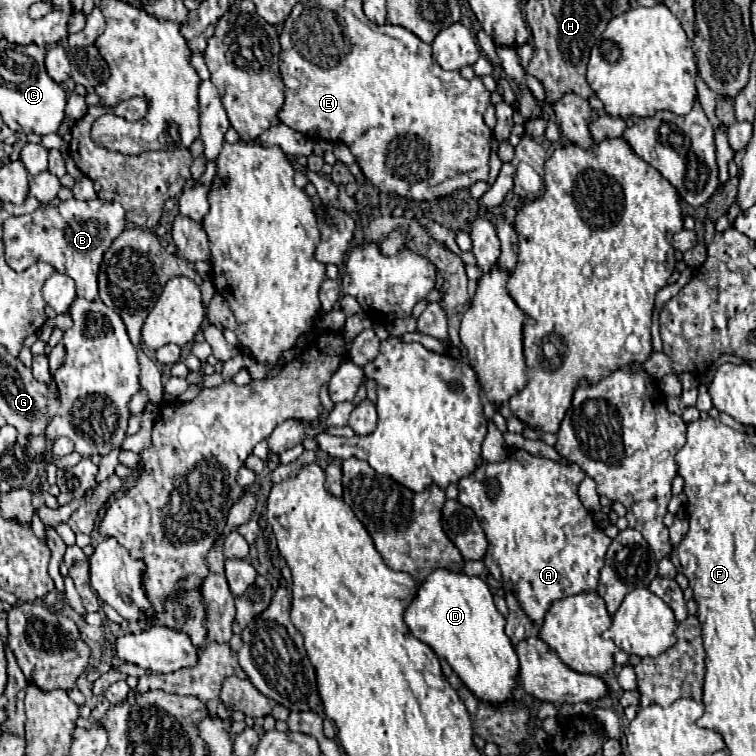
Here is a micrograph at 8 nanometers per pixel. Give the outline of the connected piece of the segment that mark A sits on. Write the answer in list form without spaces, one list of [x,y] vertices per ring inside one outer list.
[[[511,450],[505,460],[483,462],[479,470],[459,482],[459,502],[475,512],[489,540],[489,550],[483,558],[487,570],[505,588],[513,590],[525,614],[535,624],[543,624],[543,618],[555,600],[595,592],[599,584],[599,570],[603,568],[611,538],[607,538],[603,530],[595,526],[592,512],[581,504],[577,487],[583,478],[585,474],[575,462],[561,464],[547,458],[537,458],[525,450]]]

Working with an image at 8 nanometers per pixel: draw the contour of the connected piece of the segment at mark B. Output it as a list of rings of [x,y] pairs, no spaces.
[[[69,198],[59,206],[43,204],[33,214],[11,216],[3,222],[5,258],[15,272],[23,272],[39,260],[47,262],[57,272],[67,274],[75,280],[79,298],[95,300],[97,272],[103,254],[123,230],[125,230],[125,210],[119,202],[107,202],[101,198],[95,200]]]

